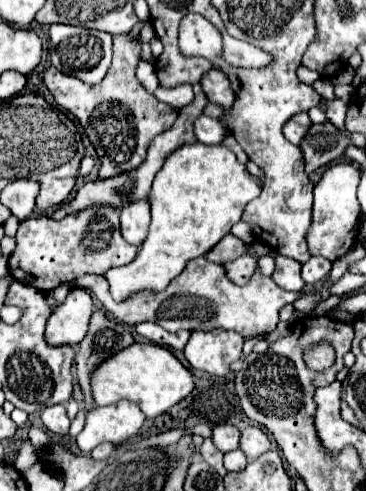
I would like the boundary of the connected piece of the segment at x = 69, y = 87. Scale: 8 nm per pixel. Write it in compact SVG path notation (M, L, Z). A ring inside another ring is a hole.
M113 35L113 63L101 83L87 85L77 77L57 71L55 67L45 69L43 73L43 83L55 97L57 105L61 105L79 119L91 143L95 145L101 159L99 179L115 177L123 171L139 167L147 155L147 147L153 141L153 137L167 131L177 119L177 109L159 103L137 81L135 69L139 61L141 61L139 39L129 35Z

